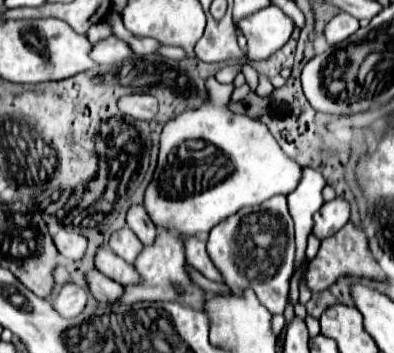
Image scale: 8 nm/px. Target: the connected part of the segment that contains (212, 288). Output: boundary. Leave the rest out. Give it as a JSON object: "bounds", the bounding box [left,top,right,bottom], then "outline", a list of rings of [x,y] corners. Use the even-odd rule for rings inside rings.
{"bounds":[186,264,231,294],"outline":[[[189,264],[186,265],[186,270],[190,273],[192,277],[192,281],[198,284],[198,286],[202,287],[208,294],[229,294],[231,293],[230,288],[225,283],[217,283],[210,281],[206,277],[204,277],[200,272],[196,271]]]}

